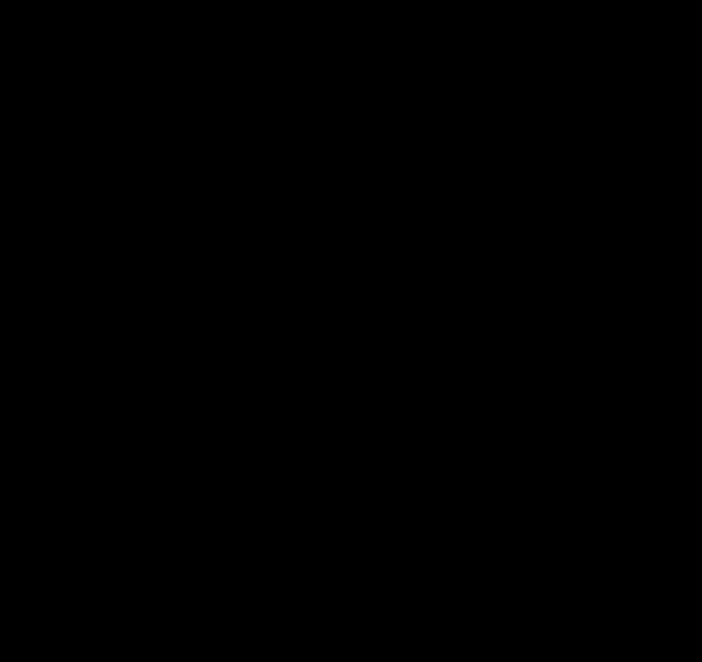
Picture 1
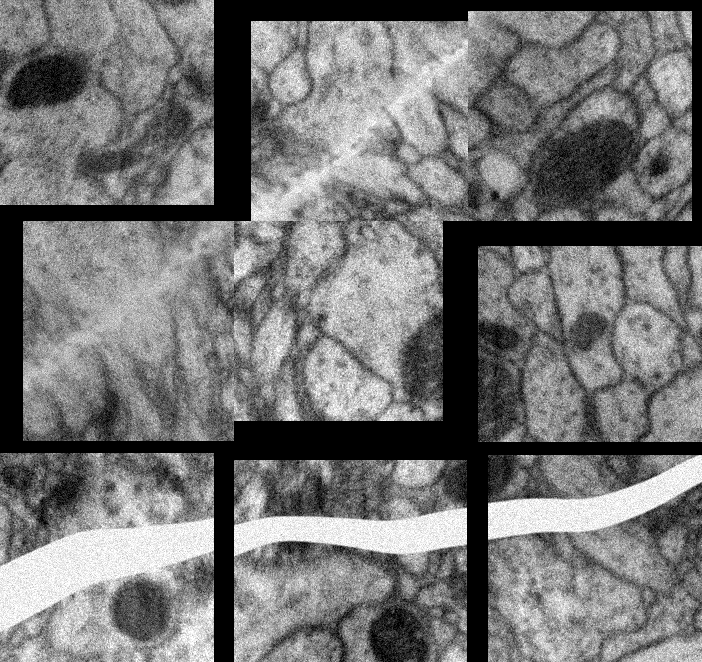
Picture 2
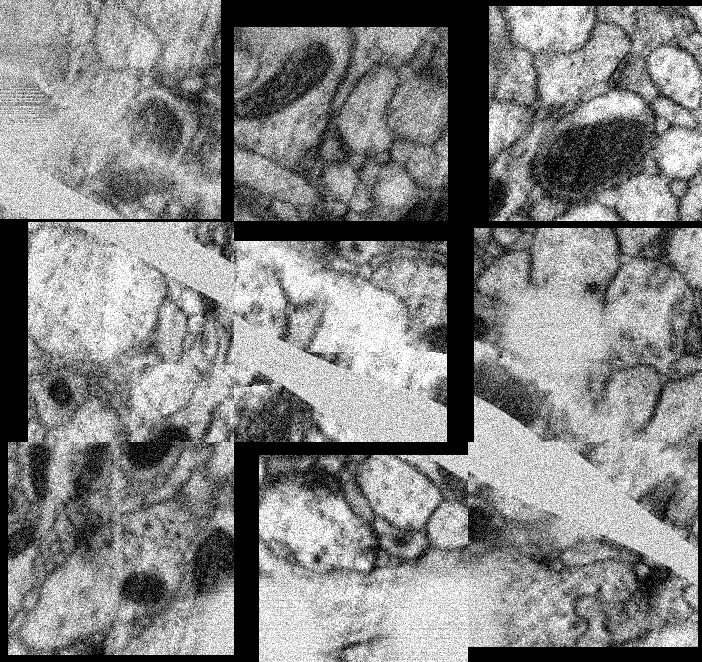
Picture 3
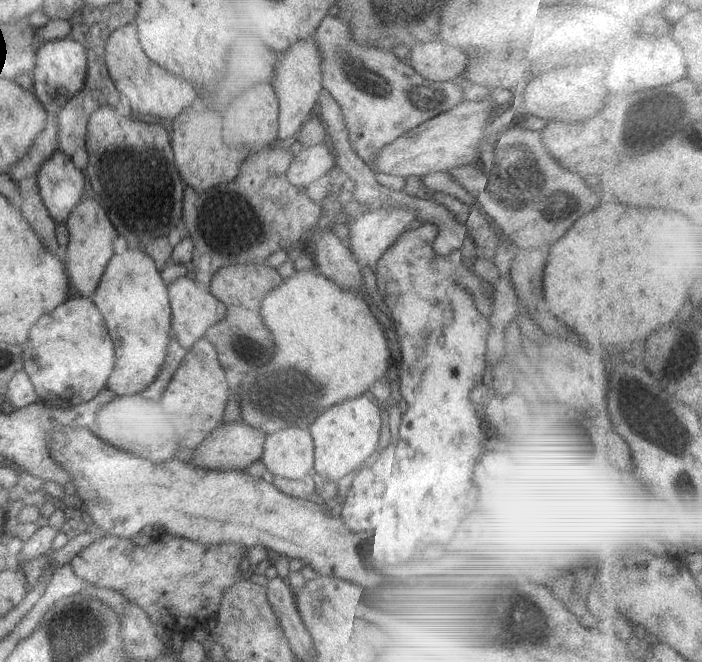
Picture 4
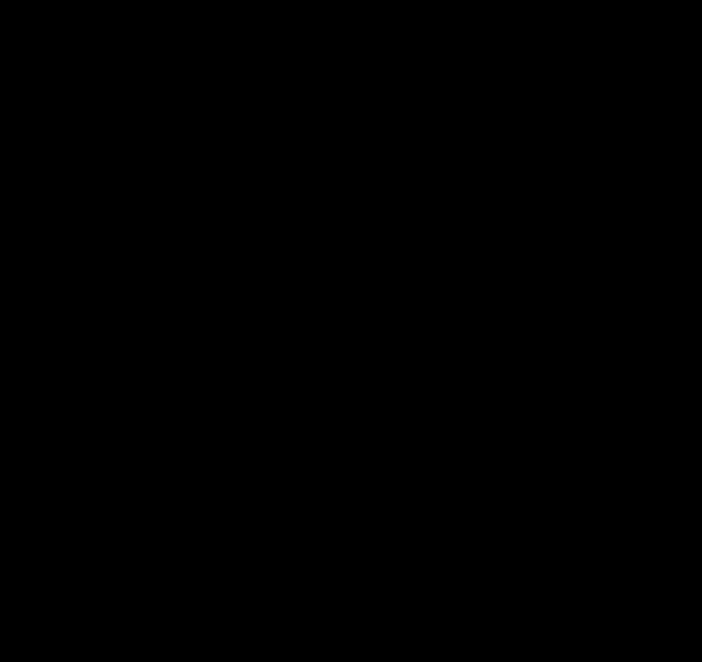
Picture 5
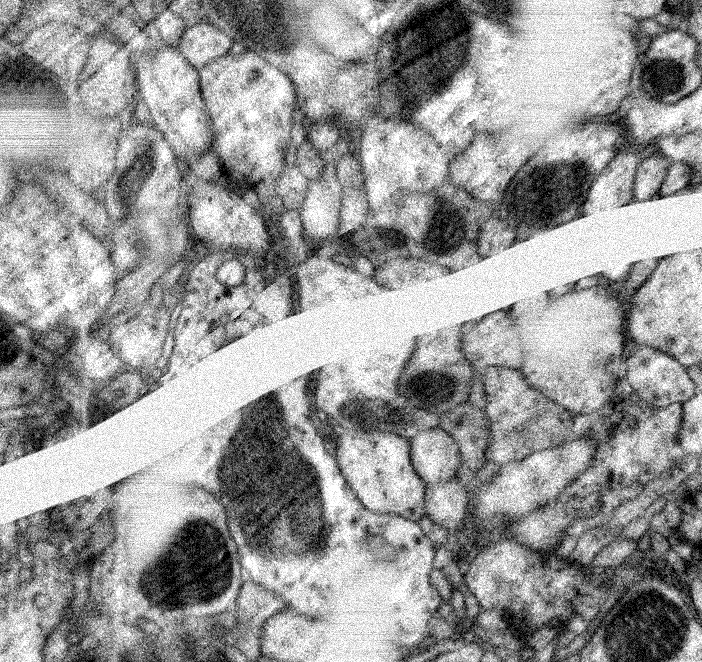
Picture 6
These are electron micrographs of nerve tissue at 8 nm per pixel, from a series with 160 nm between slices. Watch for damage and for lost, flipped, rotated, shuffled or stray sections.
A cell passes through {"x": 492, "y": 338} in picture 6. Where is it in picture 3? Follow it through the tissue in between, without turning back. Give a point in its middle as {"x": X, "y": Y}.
{"x": 508, "y": 280}

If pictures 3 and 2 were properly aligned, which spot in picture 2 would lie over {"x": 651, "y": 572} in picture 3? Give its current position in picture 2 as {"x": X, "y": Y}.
{"x": 655, "y": 595}

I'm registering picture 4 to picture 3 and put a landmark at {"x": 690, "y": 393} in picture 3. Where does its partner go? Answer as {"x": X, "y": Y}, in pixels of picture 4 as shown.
{"x": 50, "y": 415}

